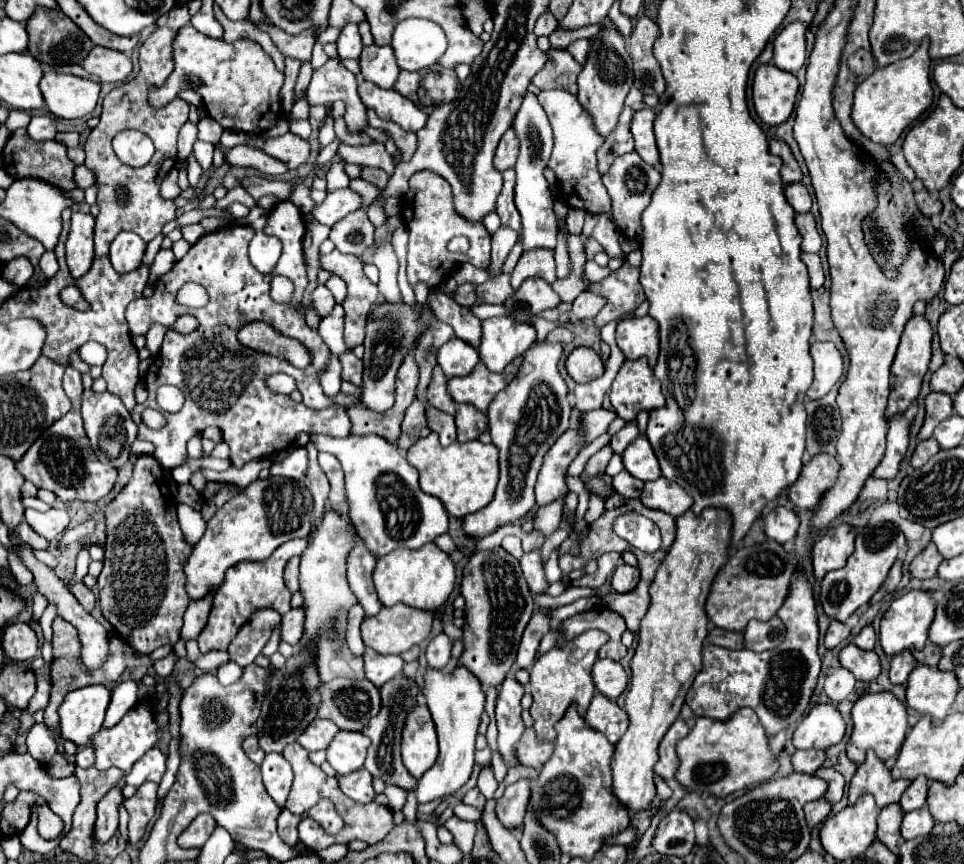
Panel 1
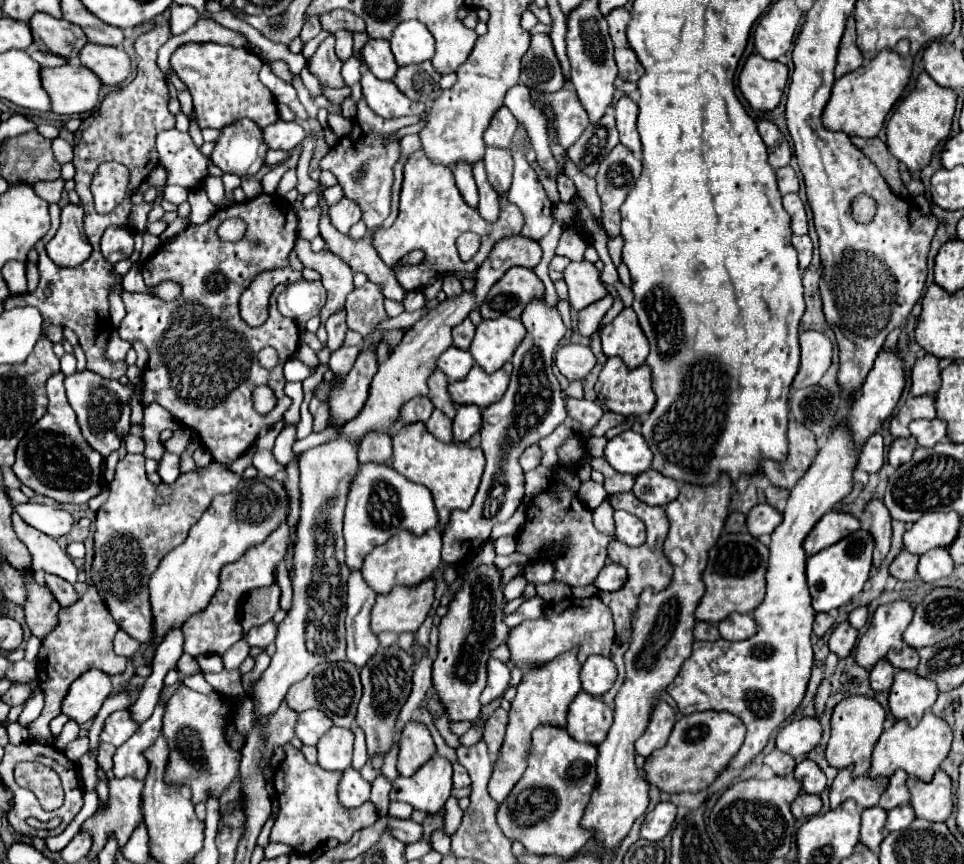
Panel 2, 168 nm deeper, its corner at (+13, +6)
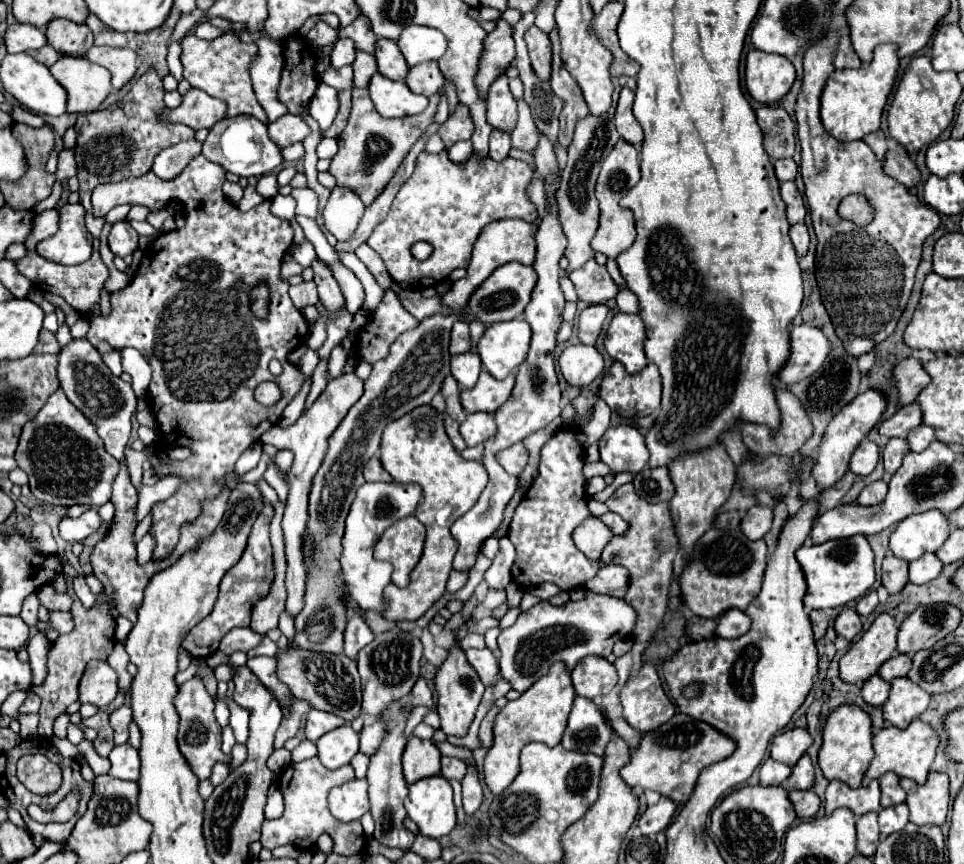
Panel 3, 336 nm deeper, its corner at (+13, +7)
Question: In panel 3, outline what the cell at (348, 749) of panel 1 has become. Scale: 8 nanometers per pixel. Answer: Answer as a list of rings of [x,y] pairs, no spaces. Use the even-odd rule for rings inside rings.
[[[350,725],[332,729],[316,741],[318,759],[326,769],[338,769],[348,765],[350,759],[358,753],[358,735]]]

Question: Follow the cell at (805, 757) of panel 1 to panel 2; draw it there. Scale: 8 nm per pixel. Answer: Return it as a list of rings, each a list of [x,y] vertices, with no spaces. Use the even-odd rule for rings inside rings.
[[[772,750],[770,754],[766,754],[764,764],[770,766],[776,776],[790,776],[794,772],[794,766],[796,766],[794,758],[784,754],[784,752],[780,752],[780,750]]]

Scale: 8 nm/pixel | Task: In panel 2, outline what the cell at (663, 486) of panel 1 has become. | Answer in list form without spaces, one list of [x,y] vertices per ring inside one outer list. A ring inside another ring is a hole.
[[[650,468],[640,476],[636,476],[636,484],[632,492],[650,506],[666,506],[678,496],[678,490],[680,486],[676,480]]]

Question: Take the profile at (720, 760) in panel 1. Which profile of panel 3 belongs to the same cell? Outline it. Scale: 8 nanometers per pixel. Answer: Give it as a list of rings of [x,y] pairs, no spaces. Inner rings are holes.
[[[676,713],[668,723],[664,723],[664,727],[642,735],[640,747],[632,753],[630,763],[620,769],[620,775],[630,787],[640,787],[644,791],[654,789],[676,803],[686,803],[694,791],[700,771],[716,761],[726,759],[734,751],[736,741],[728,739],[728,735],[712,729],[704,721]]]

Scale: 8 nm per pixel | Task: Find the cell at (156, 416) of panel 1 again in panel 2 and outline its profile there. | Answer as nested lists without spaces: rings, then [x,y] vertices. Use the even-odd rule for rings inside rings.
[[[152,402],[144,408],[144,442],[146,442],[146,450],[144,450],[144,456],[146,458],[152,458],[160,464],[162,456],[164,456],[164,448],[160,444],[160,432],[162,430],[178,430],[180,424],[172,418],[172,414],[162,408],[160,404]]]

